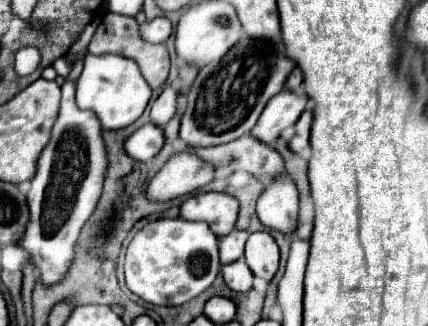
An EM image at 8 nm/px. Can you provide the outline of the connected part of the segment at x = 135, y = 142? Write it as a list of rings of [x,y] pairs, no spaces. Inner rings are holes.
[[[147,123],[125,141],[125,151],[137,161],[151,161],[153,157],[159,155],[163,145],[165,145],[165,131],[157,129],[157,125]]]

